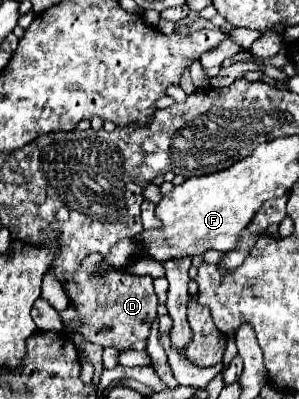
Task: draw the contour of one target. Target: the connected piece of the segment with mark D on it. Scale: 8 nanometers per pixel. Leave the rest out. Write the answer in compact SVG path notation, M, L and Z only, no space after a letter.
M98 252L88 254L80 262L80 268L74 272L74 276L62 284L62 288L70 300L70 306L80 316L82 324L78 326L78 334L82 334L86 342L100 344L102 348L114 346L118 350L128 350L134 342L150 336L158 306L152 278L128 272L108 272L102 280L98 280L96 276L90 276L90 272L94 272L100 262L102 256Z

